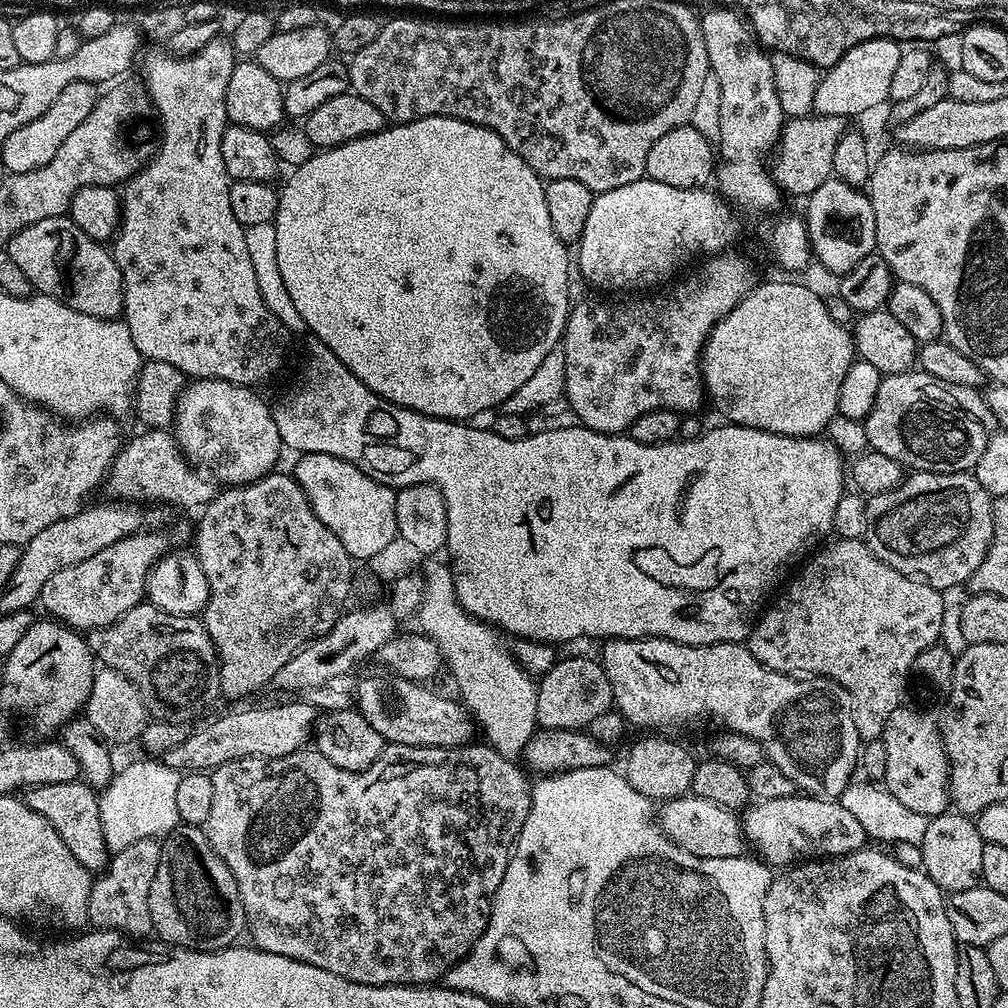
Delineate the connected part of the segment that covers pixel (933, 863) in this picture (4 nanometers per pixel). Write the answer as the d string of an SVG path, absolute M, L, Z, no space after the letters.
M955 810L931 817L925 838L918 846L918 852L924 859L922 870L945 894L958 890L970 890L981 883L984 844L973 817L965 816L964 813Z

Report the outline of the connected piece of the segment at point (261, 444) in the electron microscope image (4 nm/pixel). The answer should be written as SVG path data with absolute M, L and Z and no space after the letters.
M193 379L185 383L183 392L176 399L174 435L177 446L193 465L207 470L221 485L252 484L277 467L276 459L282 453L278 426L274 426L272 408L264 405L263 398L256 392L259 391L225 380Z

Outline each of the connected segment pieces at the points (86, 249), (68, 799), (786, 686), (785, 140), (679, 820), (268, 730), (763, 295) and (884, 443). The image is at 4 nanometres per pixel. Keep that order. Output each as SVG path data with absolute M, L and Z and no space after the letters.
M71 215L42 218L42 222L34 222L18 230L18 234L10 238L6 250L10 258L14 258L18 270L26 274L26 278L39 295L55 296L66 306L70 306L70 310L78 310L82 314L90 314L94 318L103 320L117 319L123 313L124 287L116 260L101 241L90 238L90 234L82 234L82 230L78 230L78 226L72 221Z
M78 779L74 782L57 782L54 786L34 786L23 793L22 799L30 810L34 810L34 814L42 814L46 822L58 830L62 842L70 846L70 854L74 854L74 858L78 858L88 872L99 874L107 868L110 853L106 846L106 834L102 834L97 789Z
M647 636L641 640L605 640L604 656L602 663L606 670L606 678L610 678L612 687L612 702L615 711L624 715L625 721L629 725L637 724L644 730L668 730L671 724L684 724L687 720L696 720L699 716L709 716L712 720L717 720L727 731L746 734L746 738L754 738L758 746L762 746L767 763L778 766L786 778L790 778L801 793L817 798L838 798L846 790L849 783L854 780L852 771L857 771L860 762L860 749L862 741L858 734L858 726L854 722L854 710L852 709L852 699L850 694L838 682L834 682L829 676L809 676L800 674L789 674L787 672L775 672L766 666L762 666L754 658L754 654L743 643L734 644L679 644L666 638L657 636Z
M809 114L791 117L780 129L780 138L770 160L770 171L776 184L787 195L789 192L792 196L807 198L814 194L822 182L833 179L834 150L838 147L838 138L842 138L845 130L846 120L843 116Z
M691 794L675 796L673 800L663 801L658 812L658 823L676 847L685 848L690 854L702 858L734 858L746 852L746 837L741 817L737 813L726 810L726 806L718 806L718 802L706 802L706 798L698 798Z
M292 698L289 704L272 704L269 708L244 708L241 712L228 712L225 716L220 716L217 720L209 722L205 728L189 731L186 742L174 746L169 752L165 752L162 763L177 770L191 770L203 772L214 770L231 760L238 758L250 758L260 756L263 760L282 760L286 754L294 754L305 747L304 744L313 739L314 729L318 723L318 711L308 705L302 698Z
M784 279L788 280L772 280L769 284L757 283L756 287L745 294L742 302L738 302L738 306L730 310L730 314L723 316L712 327L708 341L704 343L704 354L700 358L700 372L704 375L704 391L710 404L712 400L713 406L724 415L725 421L783 436L819 437L827 429L833 416L837 415L836 403L838 402L838 390L842 390L842 378L846 378L846 370L850 370L852 361L857 359L856 341L853 333L845 325L834 322L834 318L830 318L824 305L824 296L821 293L816 293L814 289L807 288L804 284L795 284L792 281L795 279Z
M919 370L884 376L878 386L878 398L874 398L874 410L870 410L864 420L871 451L886 454L905 469L917 472L966 472L975 469L996 427L996 419L977 389L954 386Z

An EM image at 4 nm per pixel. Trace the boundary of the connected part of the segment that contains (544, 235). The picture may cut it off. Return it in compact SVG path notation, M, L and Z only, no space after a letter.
M423 116L405 124L393 123L391 126L385 126L380 132L366 134L362 138L354 138L354 142L346 142L342 146L317 151L306 162L302 162L287 174L289 175L288 181L285 182L284 188L279 189L280 201L274 221L278 234L278 270L282 270L282 282L286 286L286 291L290 293L290 299L294 302L294 307L298 309L298 314L302 314L305 329L309 333L312 331L311 335L315 339L323 342L330 350L334 350L334 354L338 354L341 362L371 392L378 394L382 399L427 416L437 416L439 420L468 422L473 419L471 416L476 416L479 412L488 412L491 408L494 408L493 410L499 409L501 404L506 402L520 386L529 381L530 374L538 366L541 366L542 360L546 358L548 353L561 343L570 311L570 303L568 304L568 260L570 264L570 252L565 245L557 241L554 226L550 226L550 214L546 210L546 194L542 189L541 177L535 175L532 167L521 156L514 154L514 150L510 150L510 146L506 146L506 142L502 142L502 138L498 138L498 134L494 134L494 130L481 124L450 118L449 116Z

